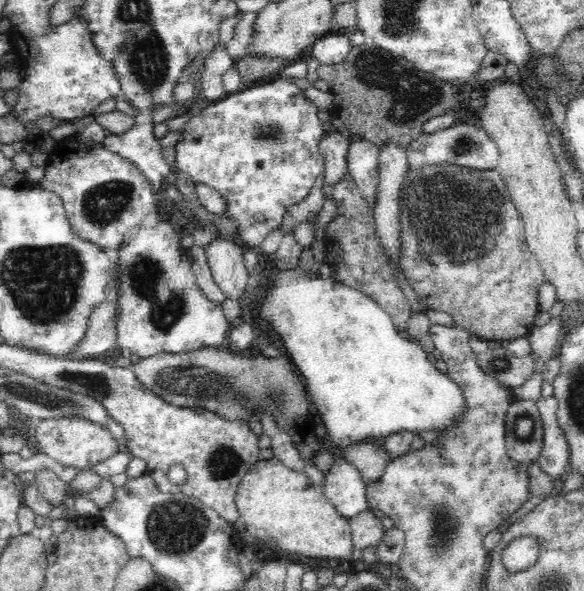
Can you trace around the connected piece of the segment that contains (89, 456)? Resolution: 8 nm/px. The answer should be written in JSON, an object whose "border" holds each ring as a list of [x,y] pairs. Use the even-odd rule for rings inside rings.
{"border":[[[58,418],[37,421],[35,440],[39,444],[41,453],[67,467],[77,467],[86,472],[93,465],[119,453],[119,440],[115,439],[106,427],[99,426],[81,418]]]}

